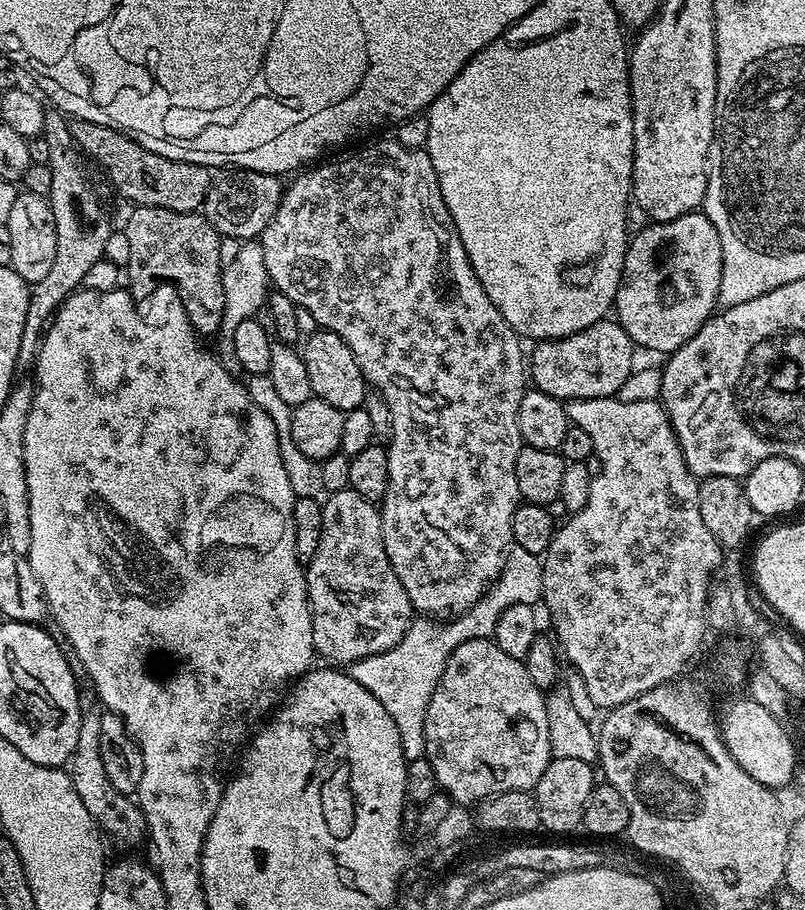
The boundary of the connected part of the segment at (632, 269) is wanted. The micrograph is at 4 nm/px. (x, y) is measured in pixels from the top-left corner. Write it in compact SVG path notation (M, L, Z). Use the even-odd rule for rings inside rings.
M700 210L691 212L690 214L682 214L682 218L674 218L670 222L662 222L661 224L648 222L645 225L645 228L637 236L635 233L629 239L622 278L616 291L614 316L618 323L626 330L626 334L631 338L633 345L640 347L641 344L642 347L649 348L652 352L671 354L679 350L686 342L690 342L690 338L694 338L694 334L698 334L698 330L702 325L717 311L720 298L720 283L722 282L722 238L718 238L718 230L714 230L710 218L705 216L703 211Z

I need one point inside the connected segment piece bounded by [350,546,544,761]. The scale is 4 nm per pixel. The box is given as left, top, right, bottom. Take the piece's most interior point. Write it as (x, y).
(404, 678)

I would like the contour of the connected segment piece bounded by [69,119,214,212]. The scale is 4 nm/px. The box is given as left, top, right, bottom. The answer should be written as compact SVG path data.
M73 119L69 123L69 132L79 151L108 175L109 182L120 191L122 199L129 200L129 205L175 212L200 212L203 209L214 179L213 173L203 164L162 158L162 154L146 150L146 146L118 129L89 120Z

